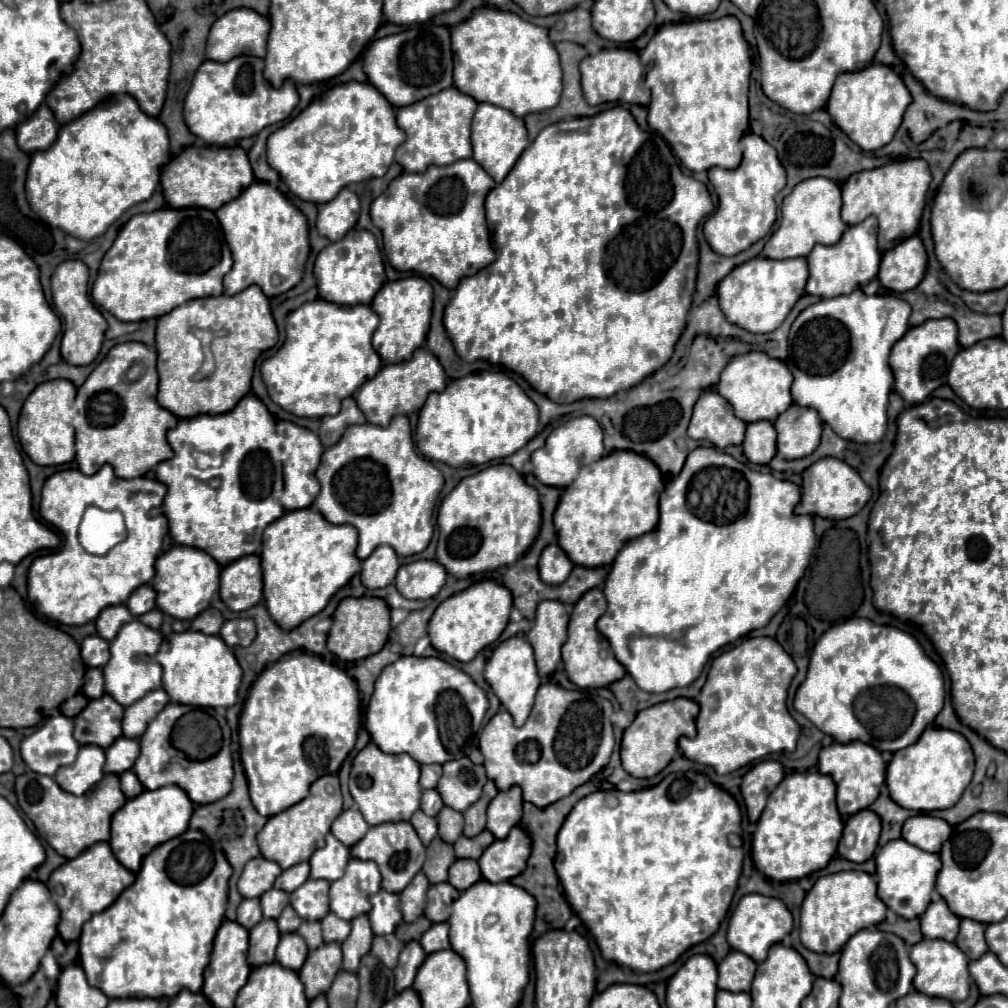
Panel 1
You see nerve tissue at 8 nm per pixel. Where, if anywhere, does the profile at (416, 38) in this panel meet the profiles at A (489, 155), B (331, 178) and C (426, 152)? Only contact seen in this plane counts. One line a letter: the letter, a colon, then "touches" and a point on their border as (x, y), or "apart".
A: apart
B: touches (381, 94)
C: touches (425, 97)

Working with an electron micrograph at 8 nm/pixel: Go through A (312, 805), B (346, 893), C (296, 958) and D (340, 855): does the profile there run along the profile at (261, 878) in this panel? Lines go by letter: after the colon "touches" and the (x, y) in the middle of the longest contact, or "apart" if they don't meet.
A: touches (272, 861)
B: apart
C: apart
D: apart

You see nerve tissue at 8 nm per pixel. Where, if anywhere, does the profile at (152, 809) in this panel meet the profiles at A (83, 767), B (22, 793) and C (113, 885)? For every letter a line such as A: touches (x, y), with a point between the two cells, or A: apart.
A: apart
B: touches (112, 816)
C: touches (119, 859)

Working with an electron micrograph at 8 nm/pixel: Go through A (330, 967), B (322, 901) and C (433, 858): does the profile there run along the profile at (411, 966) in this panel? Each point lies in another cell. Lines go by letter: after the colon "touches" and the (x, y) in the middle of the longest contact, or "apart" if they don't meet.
A: apart
B: apart
C: apart

